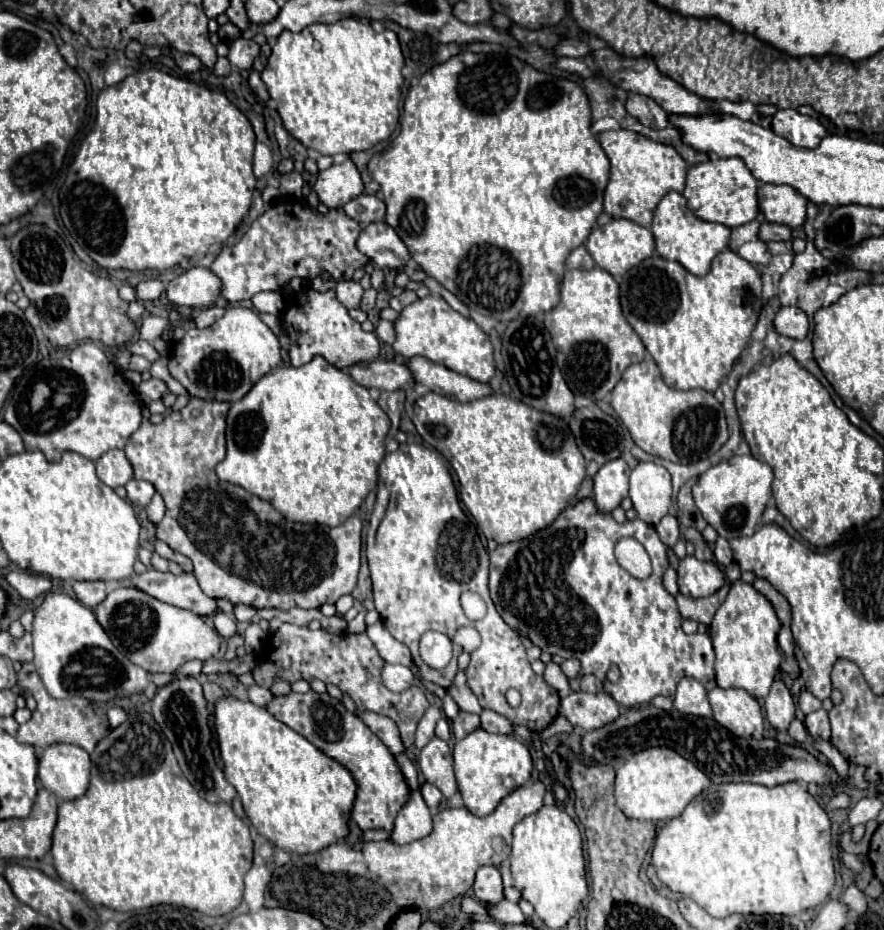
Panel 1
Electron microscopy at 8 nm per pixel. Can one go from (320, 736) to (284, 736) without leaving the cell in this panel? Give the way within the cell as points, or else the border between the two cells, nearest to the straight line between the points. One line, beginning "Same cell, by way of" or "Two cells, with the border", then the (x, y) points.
Two cells, with the border (267, 707), (267, 710), (277, 720), (287, 724), (289, 728), (307, 738), (323, 754), (345, 766), (355, 779)

